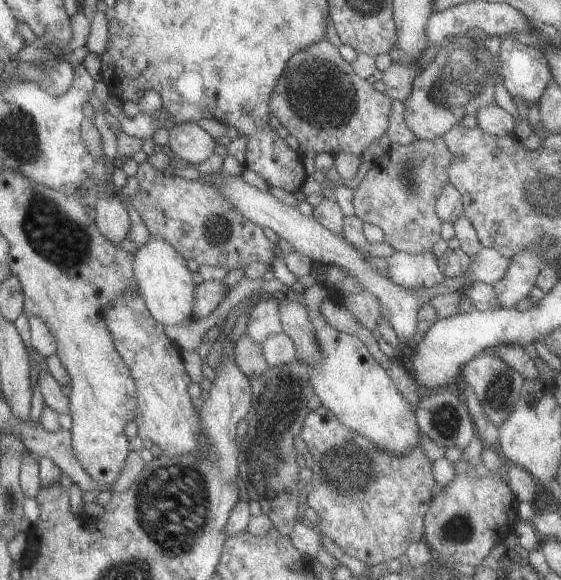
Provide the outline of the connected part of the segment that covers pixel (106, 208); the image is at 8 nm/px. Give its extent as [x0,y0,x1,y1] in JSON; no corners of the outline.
[93,197,129,245]

